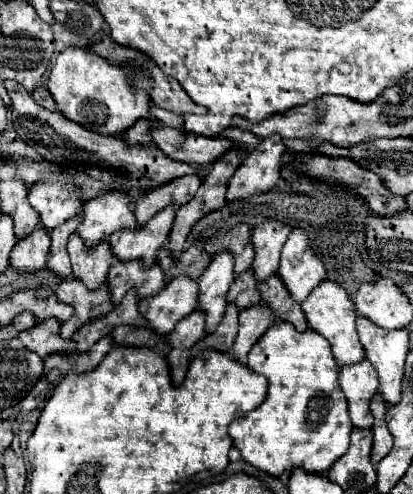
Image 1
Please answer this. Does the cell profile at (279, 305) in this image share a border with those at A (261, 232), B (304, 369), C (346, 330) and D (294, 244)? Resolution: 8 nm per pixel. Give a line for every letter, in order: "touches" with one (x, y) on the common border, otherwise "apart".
A: touches (268, 276)
B: touches (291, 325)
C: touches (304, 314)
D: touches (287, 289)

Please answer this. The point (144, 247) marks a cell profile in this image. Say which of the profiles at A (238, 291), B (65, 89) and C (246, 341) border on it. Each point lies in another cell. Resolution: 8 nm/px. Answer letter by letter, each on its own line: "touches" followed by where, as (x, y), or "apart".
A: apart
B: apart
C: apart

